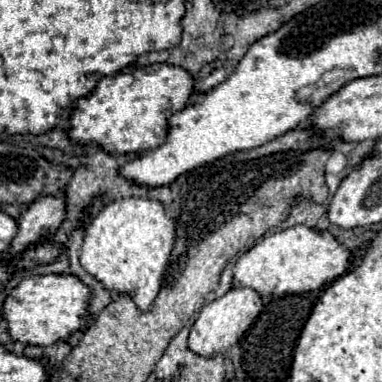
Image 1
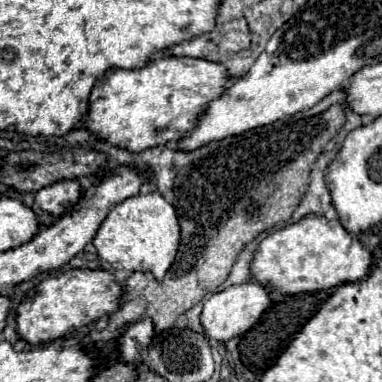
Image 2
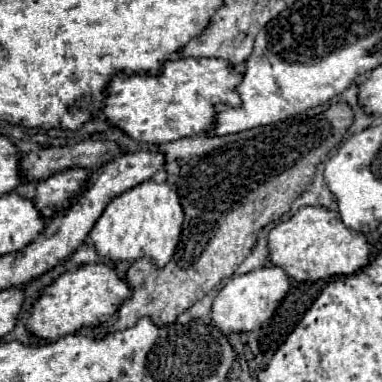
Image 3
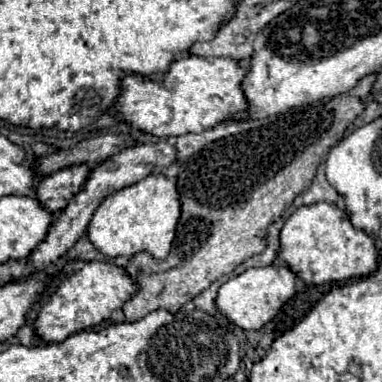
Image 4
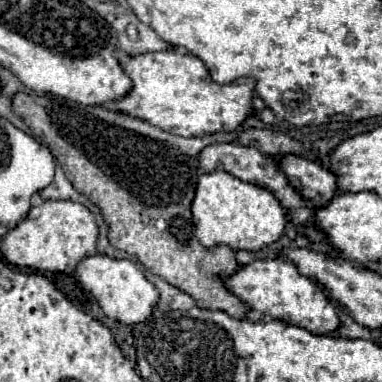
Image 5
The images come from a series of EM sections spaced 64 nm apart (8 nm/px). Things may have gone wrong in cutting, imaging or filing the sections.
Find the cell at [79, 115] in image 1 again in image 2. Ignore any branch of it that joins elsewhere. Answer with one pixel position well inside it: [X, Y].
[164, 103]

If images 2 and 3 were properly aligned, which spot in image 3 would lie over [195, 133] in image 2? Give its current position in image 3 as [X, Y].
[198, 134]

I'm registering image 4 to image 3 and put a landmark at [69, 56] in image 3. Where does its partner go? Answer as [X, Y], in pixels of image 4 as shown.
[74, 53]

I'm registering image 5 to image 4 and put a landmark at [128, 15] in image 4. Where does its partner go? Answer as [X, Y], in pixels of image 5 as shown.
[254, 14]

